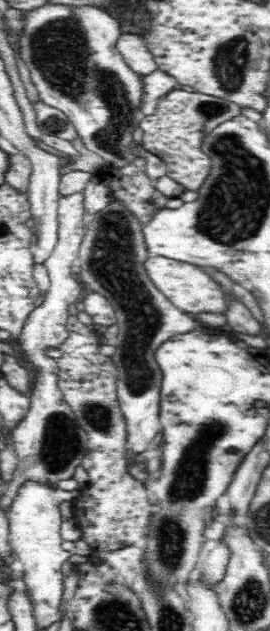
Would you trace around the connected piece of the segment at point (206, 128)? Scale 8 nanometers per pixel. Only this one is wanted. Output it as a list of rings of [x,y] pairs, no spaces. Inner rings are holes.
[[[173,89],[159,98],[153,114],[144,116],[138,124],[143,130],[143,146],[161,157],[166,164],[166,177],[184,186],[186,190],[198,191],[211,174],[212,160],[205,154],[205,138],[223,122],[244,116],[241,108],[216,96],[207,96],[184,89]]]

